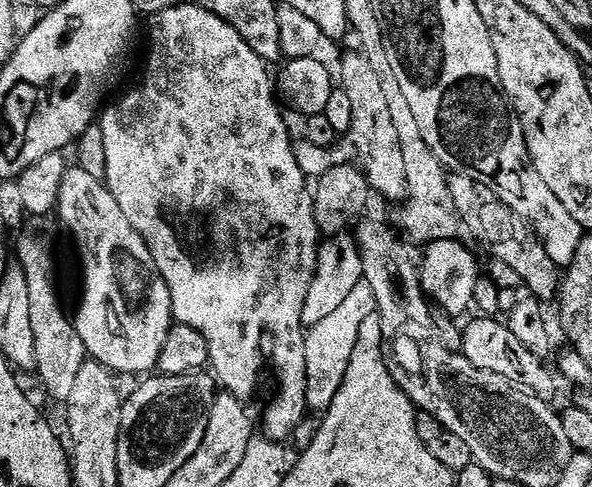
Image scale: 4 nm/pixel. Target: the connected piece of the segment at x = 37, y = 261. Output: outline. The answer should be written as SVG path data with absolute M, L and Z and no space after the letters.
M27 230L19 238L17 261L23 267L29 280L29 302L33 304L33 341L37 344L35 370L43 381L43 386L59 400L66 400L73 389L81 364L89 355L81 336L75 330L75 323L69 310L63 307L59 295L59 274L55 271L55 250L47 238L42 238L35 230Z

